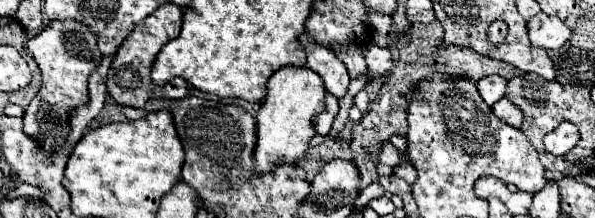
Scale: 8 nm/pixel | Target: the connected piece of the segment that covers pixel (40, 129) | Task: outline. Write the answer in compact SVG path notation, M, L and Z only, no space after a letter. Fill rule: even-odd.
M50 21L48 27L26 43L40 67L42 87L24 111L24 133L36 139L50 157L56 147L66 145L70 135L70 113L88 103L88 77L102 61L96 37L78 21Z

